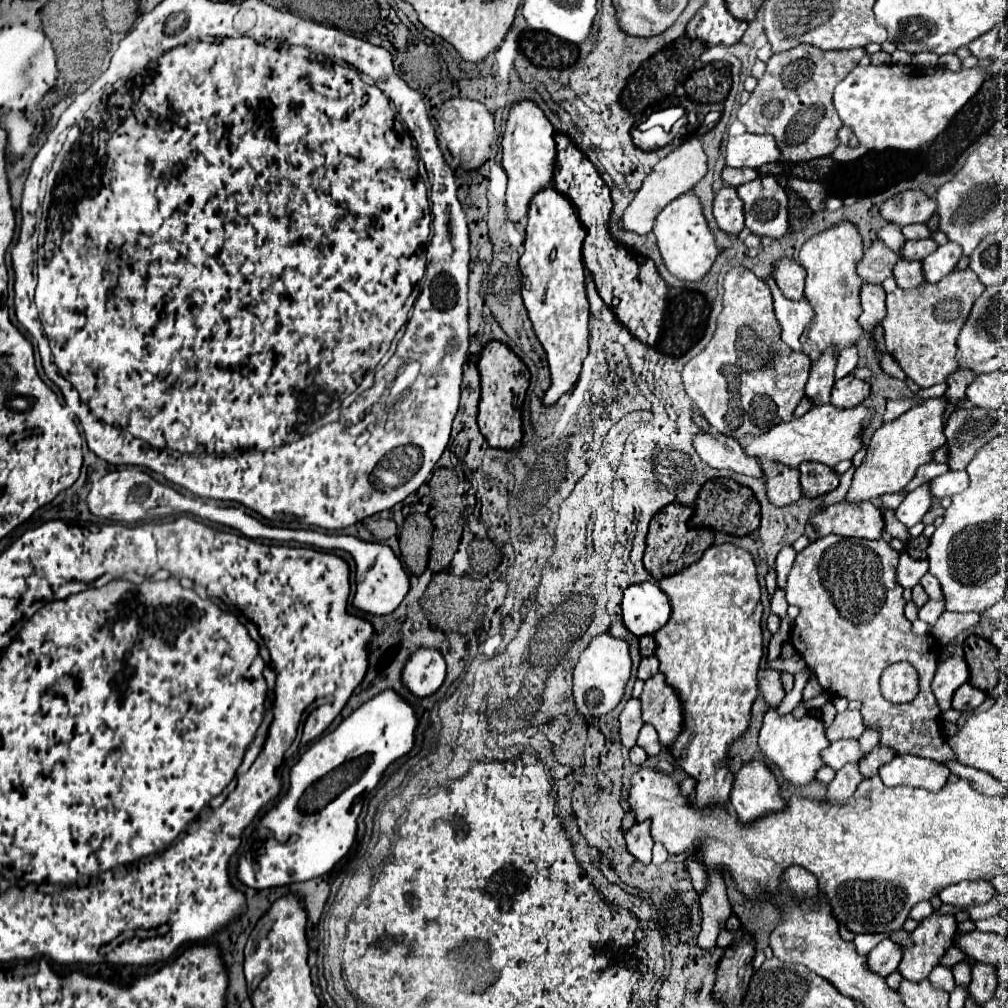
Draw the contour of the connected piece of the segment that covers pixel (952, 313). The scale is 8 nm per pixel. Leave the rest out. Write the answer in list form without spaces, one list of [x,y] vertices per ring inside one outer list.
[[[972,269],[952,271],[938,283],[926,283],[920,289],[896,289],[888,295],[888,317],[884,321],[886,351],[896,359],[902,371],[922,389],[944,383],[948,375],[960,369],[956,359],[956,341],[970,315],[974,301],[986,287]]]

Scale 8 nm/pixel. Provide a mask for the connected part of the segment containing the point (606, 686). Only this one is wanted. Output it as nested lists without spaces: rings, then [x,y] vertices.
[[[610,633],[594,637],[588,649],[580,655],[578,665],[574,667],[574,699],[576,699],[578,711],[586,719],[602,717],[610,713],[624,697],[630,671],[632,671],[632,659],[630,659],[628,643],[624,639],[612,637]]]

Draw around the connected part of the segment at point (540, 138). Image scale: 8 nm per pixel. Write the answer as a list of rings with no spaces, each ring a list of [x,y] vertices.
[[[518,99],[510,107],[510,115],[506,119],[506,131],[502,137],[502,167],[508,175],[508,191],[506,205],[510,209],[510,221],[522,221],[528,213],[530,199],[540,189],[552,183],[554,175],[554,127],[546,119],[544,111],[538,107],[534,99]]]

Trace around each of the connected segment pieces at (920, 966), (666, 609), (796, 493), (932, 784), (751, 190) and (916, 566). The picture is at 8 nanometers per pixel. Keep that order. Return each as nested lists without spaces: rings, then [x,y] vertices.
[[[934,911],[930,917],[922,919],[920,925],[918,925],[912,933],[894,931],[894,933],[890,935],[890,939],[896,941],[896,943],[900,943],[900,945],[904,945],[904,957],[902,957],[902,961],[900,961],[900,965],[898,965],[898,971],[904,975],[904,979],[914,981],[914,983],[924,981],[924,979],[930,975],[932,967],[938,965],[938,961],[940,961],[940,957],[944,955],[944,951],[952,945],[954,933],[956,933],[956,917],[954,917],[952,913],[942,915],[942,913],[938,913],[938,911]]]
[[[652,581],[630,585],[624,591],[622,619],[624,625],[638,637],[652,635],[670,619],[672,607],[666,593]]]
[[[762,461],[760,465],[764,471],[766,495],[774,507],[786,507],[802,497],[798,469],[776,465],[774,461]]]
[[[896,755],[890,763],[880,767],[884,785],[910,785],[928,791],[940,791],[948,781],[950,771],[932,759],[916,755]]]
[[[772,175],[738,187],[744,203],[746,227],[760,237],[782,239],[788,233],[788,191]]]
[[[902,553],[896,577],[902,587],[914,587],[920,583],[920,579],[926,575],[926,571],[928,571],[926,559],[912,559],[908,553]]]

